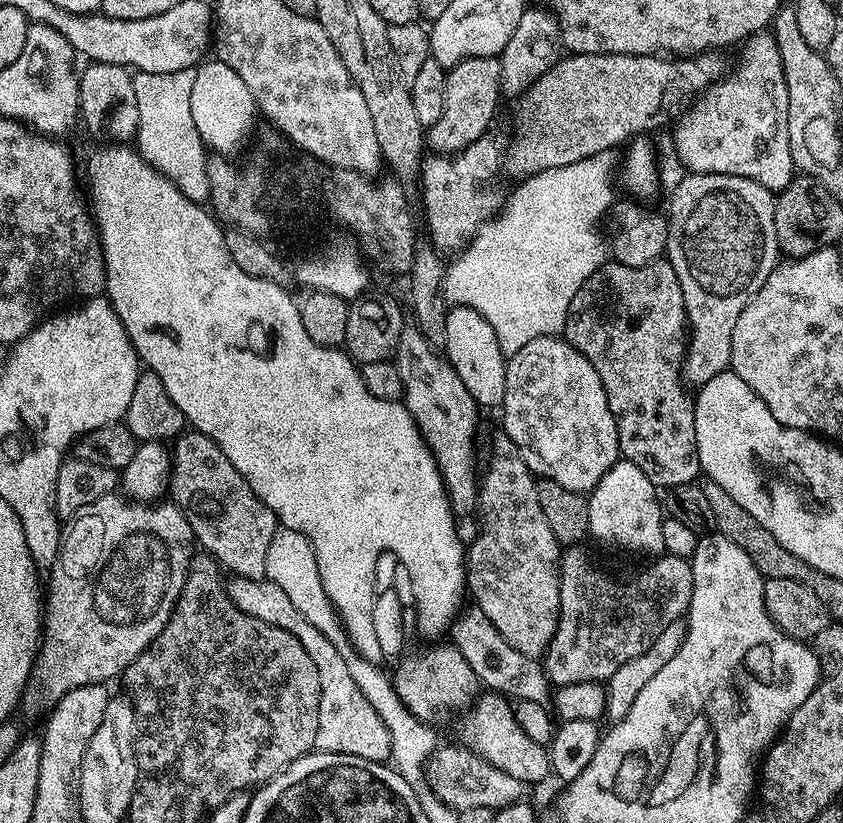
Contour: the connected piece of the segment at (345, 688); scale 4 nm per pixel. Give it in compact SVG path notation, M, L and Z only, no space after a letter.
M241 576L229 579L226 587L228 597L246 614L258 618L267 624L278 626L278 630L286 630L286 634L294 634L298 642L302 642L302 650L310 654L310 662L318 666L318 682L320 683L320 701L318 702L318 734L315 751L330 754L354 754L354 758L387 761L392 755L390 746L390 730L386 730L386 722L378 718L378 710L366 702L362 690L354 682L354 677L347 668L347 655L336 645L331 636L322 634L306 617L290 602L286 592L274 586L267 578L263 580L247 580Z

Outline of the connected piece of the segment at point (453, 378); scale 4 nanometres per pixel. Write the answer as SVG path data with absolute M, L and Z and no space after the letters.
M406 326L394 349L394 363L404 387L402 402L436 459L448 490L448 498L452 502L453 513L463 518L468 507L471 504L473 507L478 500L474 476L472 480L472 439L476 436L478 405L466 390L462 378L458 378L455 368L432 348L435 348L433 341L427 340L419 328Z

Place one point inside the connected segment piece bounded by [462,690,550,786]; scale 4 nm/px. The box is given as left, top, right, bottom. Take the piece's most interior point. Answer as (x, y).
(491, 730)

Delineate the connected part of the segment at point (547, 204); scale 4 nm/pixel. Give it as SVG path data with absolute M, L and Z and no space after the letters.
M612 150L599 152L590 158L582 158L582 162L574 162L570 166L558 166L554 170L542 170L533 176L523 177L517 183L520 185L513 190L512 196L510 192L510 197L504 207L500 209L500 214L492 217L487 224L482 225L472 243L453 259L457 259L453 264L447 265L444 274L445 301L458 308L478 310L478 314L482 314L482 318L486 318L486 322L490 322L490 326L494 326L494 334L498 334L498 346L506 358L518 354L518 350L522 350L522 346L526 346L526 342L534 342L534 338L560 336L568 321L568 311L570 302L574 302L574 294L578 294L578 290L582 290L586 278L590 278L606 263L606 236L605 233L604 236L600 233L600 219L603 216L605 219L609 215L614 204L614 199L612 200L612 171L615 168L617 171L618 168L618 156L616 155L617 153Z

